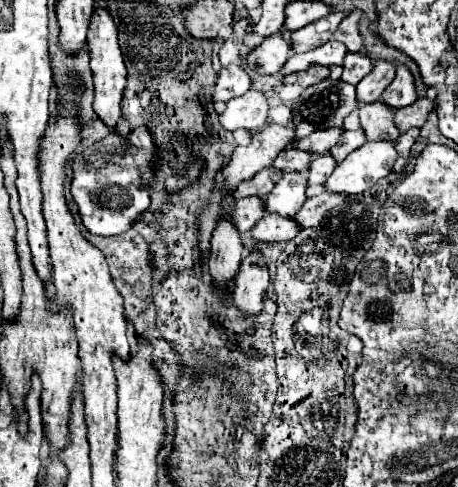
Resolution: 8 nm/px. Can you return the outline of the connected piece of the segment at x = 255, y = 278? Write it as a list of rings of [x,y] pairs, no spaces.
[[[250,253],[240,263],[240,271],[236,275],[236,285],[232,291],[234,307],[238,307],[240,313],[244,313],[246,317],[260,313],[268,285],[270,285],[270,275],[262,255]]]

